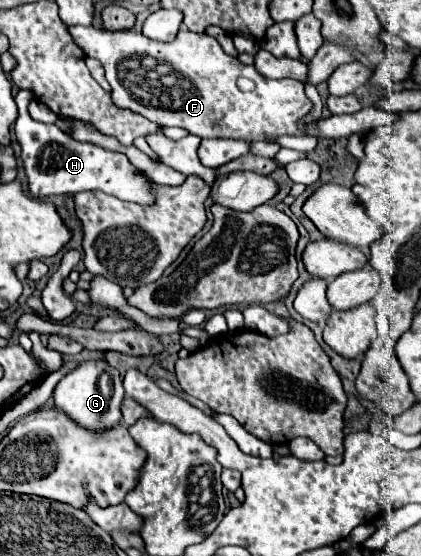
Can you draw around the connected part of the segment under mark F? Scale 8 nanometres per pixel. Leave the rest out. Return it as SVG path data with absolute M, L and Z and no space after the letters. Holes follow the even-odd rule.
M72 26L70 34L74 42L84 50L86 56L92 56L102 62L106 70L106 80L112 86L112 100L120 108L128 108L132 112L142 114L144 118L160 124L160 126L180 126L186 128L190 134L196 134L200 138L204 136L228 136L228 138L240 138L246 142L274 142L280 136L296 136L296 134L308 134L316 138L346 138L352 134L364 134L376 126L384 126L388 122L396 120L396 114L382 110L382 108L362 108L356 114L348 116L328 116L328 118L316 118L312 122L304 122L304 118L312 112L312 102L304 94L304 84L292 78L284 80L270 80L256 72L254 66L244 66L234 56L226 54L222 46L216 42L216 38L208 34L196 34L188 28L182 28L178 36L164 44L164 42L152 42L144 38L138 32L132 30L96 30L88 26ZM248 78L254 80L252 90L240 90L238 80Z

